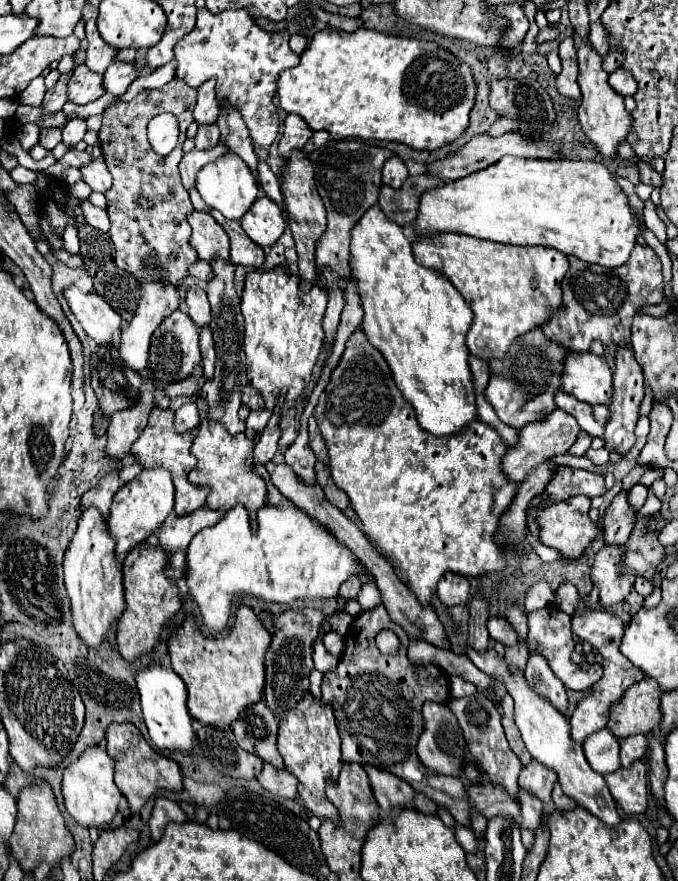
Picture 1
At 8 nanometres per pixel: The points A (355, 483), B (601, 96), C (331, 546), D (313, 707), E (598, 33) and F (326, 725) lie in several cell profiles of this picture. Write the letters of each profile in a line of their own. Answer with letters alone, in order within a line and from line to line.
A
B
C
D F
E

